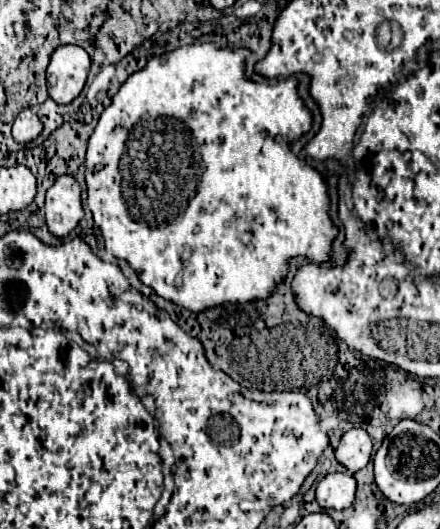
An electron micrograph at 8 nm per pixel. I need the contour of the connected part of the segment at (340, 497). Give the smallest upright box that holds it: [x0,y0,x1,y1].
[317,472,357,510]

